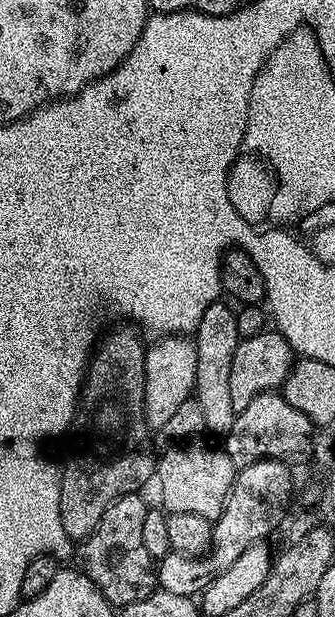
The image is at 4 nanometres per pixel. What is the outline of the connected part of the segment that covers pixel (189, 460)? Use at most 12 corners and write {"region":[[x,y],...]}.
{"region":[[177,444],[155,462],[160,505],[217,520],[238,467]]}

